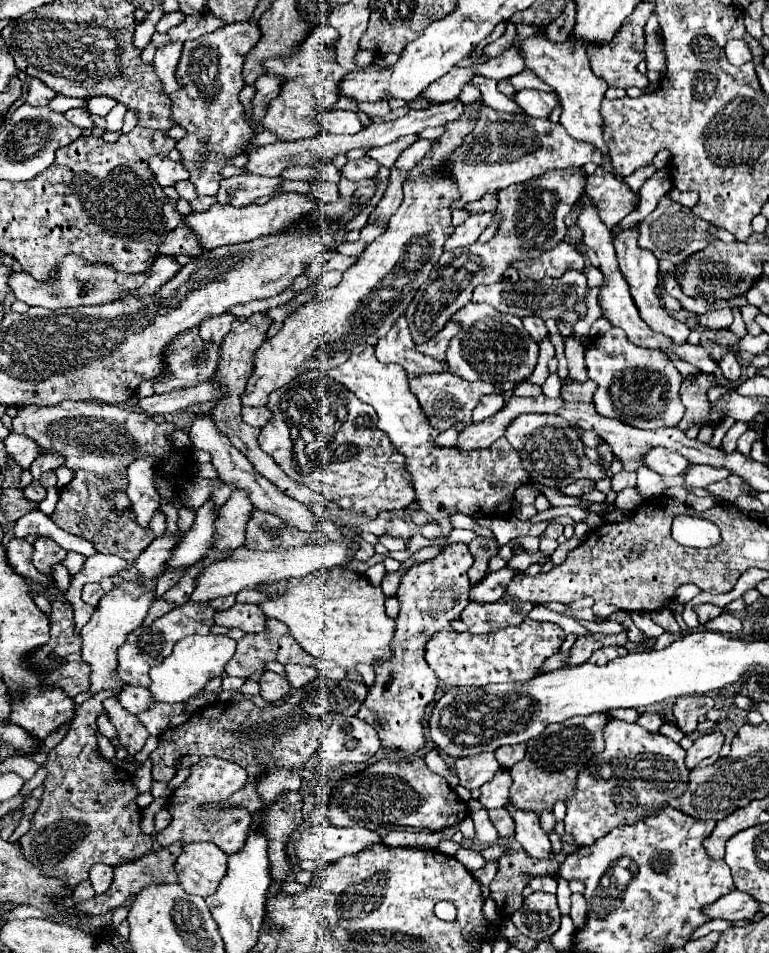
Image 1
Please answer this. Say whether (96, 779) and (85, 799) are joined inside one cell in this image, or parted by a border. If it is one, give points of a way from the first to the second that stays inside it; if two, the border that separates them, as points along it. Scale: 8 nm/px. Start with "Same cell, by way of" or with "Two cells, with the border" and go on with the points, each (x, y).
Same cell, by way of (91, 789)

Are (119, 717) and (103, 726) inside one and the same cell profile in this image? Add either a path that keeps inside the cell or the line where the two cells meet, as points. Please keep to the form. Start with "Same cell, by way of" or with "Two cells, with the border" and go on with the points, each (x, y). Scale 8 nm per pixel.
Two cells, with the border (105, 712), (107, 713), (110, 723), (112, 723), (112, 725), (114, 725), (114, 727), (116, 728), (117, 739)

